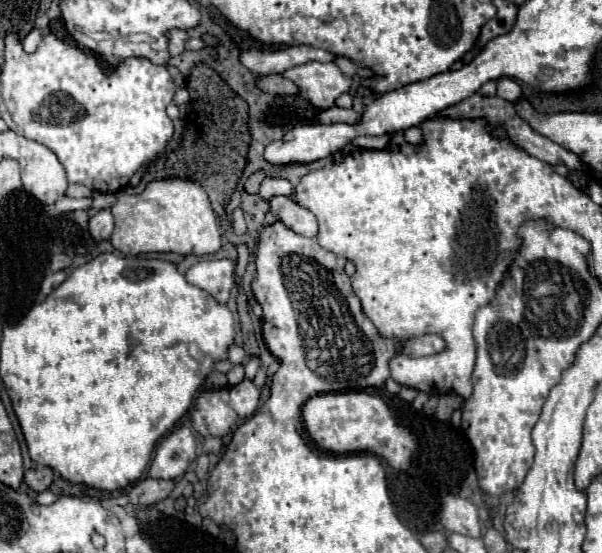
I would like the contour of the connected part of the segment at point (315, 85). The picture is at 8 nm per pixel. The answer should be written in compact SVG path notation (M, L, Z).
M307 62L283 72L285 78L299 86L299 96L303 96L315 108L331 108L335 100L351 88L351 78L343 76L335 62Z

